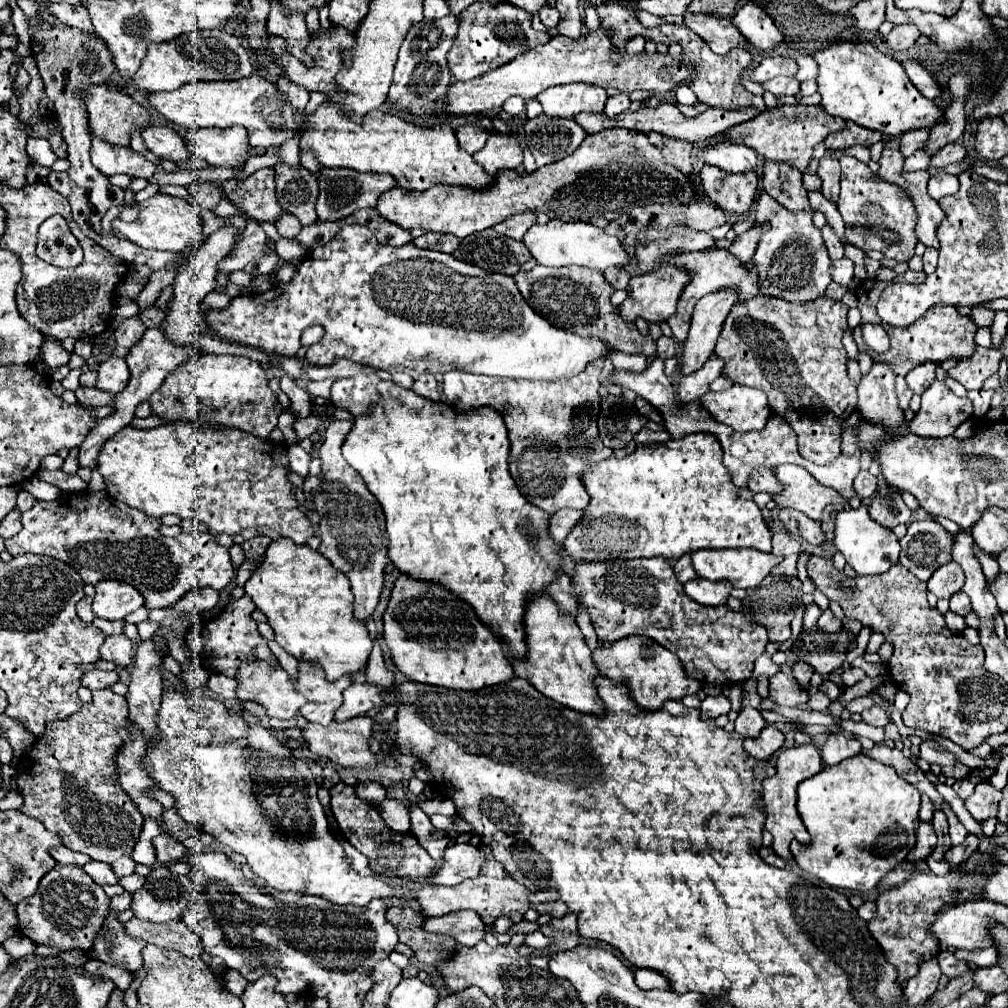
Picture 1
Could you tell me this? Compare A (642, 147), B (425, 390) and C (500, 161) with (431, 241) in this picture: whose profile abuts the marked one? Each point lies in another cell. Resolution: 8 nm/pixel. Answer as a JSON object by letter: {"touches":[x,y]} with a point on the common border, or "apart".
{"A":{"touches":[435,232]},"B":"apart","C":"apart"}

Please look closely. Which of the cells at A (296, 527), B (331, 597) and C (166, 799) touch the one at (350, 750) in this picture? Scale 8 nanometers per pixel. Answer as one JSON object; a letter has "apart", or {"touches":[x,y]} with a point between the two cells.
{"A":"apart","B":"apart","C":"apart"}

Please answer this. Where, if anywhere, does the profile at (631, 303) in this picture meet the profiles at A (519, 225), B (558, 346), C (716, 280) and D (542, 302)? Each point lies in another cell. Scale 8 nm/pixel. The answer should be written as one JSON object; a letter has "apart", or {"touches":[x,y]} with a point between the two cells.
{"A":"apart","B":"apart","C":{"touches":[682,288]},"D":{"touches":[622,318]}}

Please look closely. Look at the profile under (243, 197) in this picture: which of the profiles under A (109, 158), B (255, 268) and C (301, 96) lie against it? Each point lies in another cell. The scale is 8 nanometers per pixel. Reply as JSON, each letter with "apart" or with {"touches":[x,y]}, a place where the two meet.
{"A":"apart","B":{"touches":[254,219]},"C":"apart"}

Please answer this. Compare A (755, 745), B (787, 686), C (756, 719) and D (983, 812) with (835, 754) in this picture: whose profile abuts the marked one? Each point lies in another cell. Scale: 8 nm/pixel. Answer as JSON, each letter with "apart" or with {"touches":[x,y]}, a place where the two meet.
{"A":"apart","B":"apart","C":"apart","D":"apart"}

